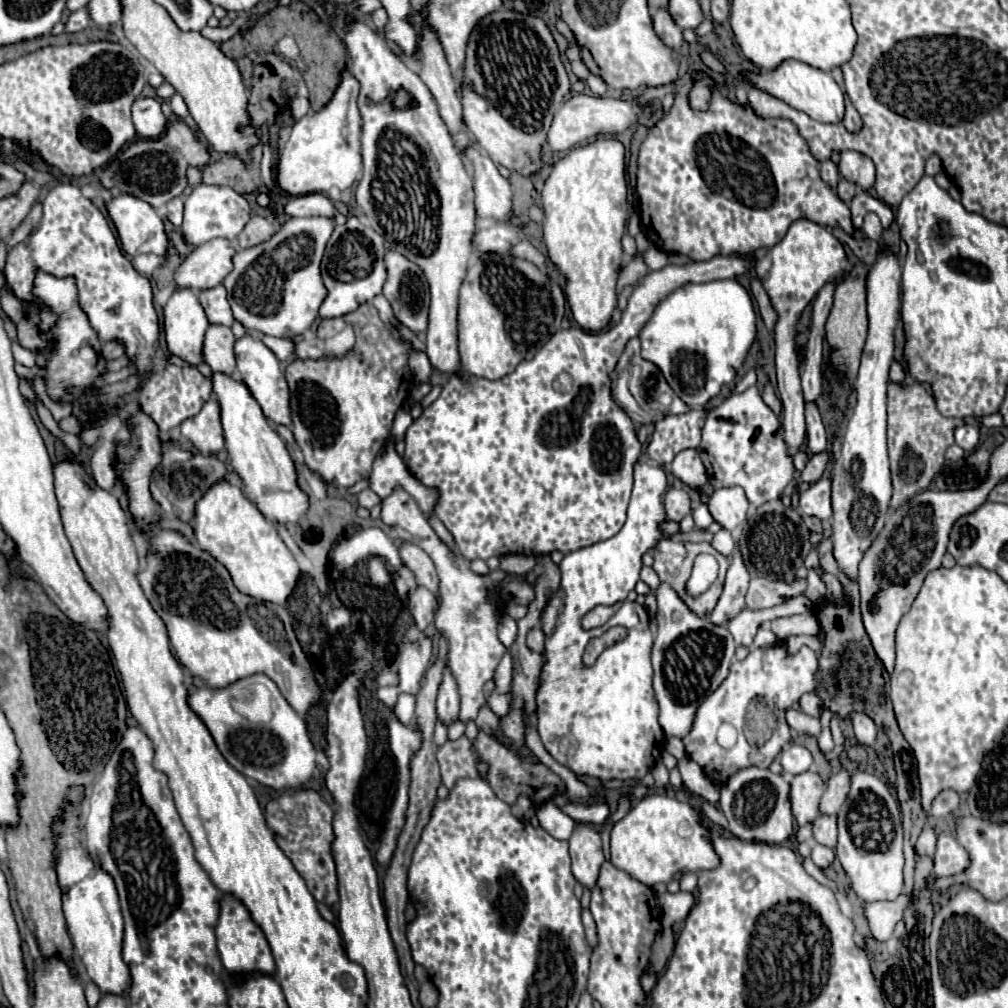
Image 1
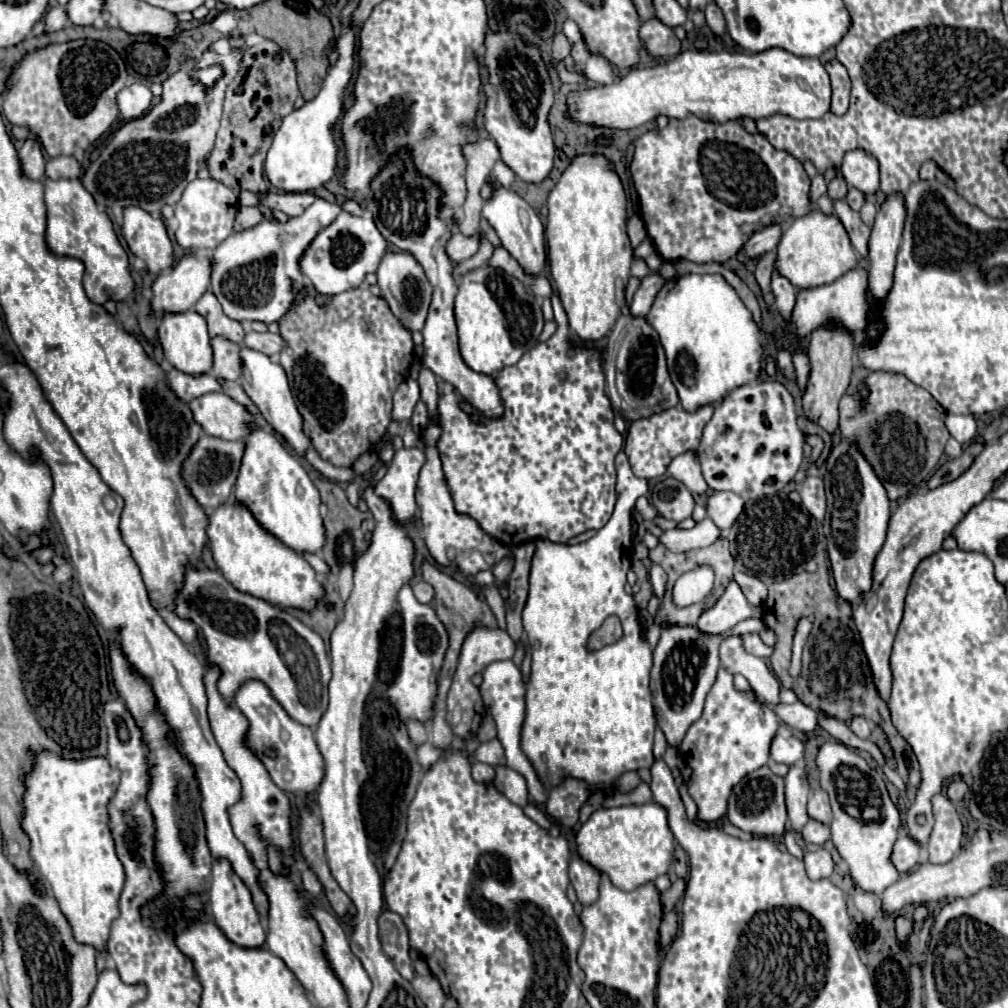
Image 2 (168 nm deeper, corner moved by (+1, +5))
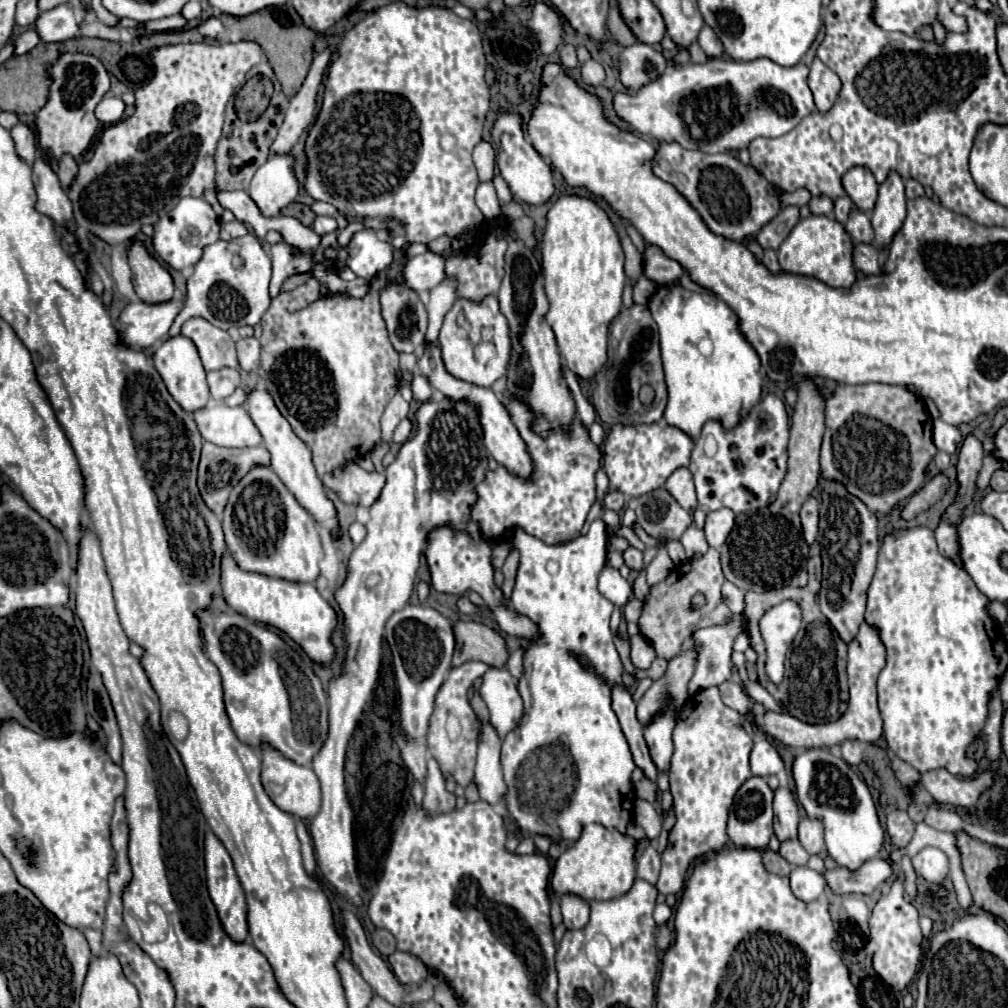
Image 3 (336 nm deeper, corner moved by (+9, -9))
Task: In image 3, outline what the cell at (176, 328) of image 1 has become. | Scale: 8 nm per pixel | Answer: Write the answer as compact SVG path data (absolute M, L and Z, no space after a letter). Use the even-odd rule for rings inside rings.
M178 335L178 337L162 341L154 353L154 365L156 365L158 373L162 375L170 395L176 399L176 403L180 403L180 407L184 411L192 413L208 403L210 393L208 393L208 383L206 383L206 371L202 367L196 345L188 337Z

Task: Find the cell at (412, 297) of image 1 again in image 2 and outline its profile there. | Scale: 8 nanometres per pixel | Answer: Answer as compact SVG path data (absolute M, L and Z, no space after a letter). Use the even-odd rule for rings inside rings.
M388 251L382 257L382 263L378 267L376 277L378 277L378 287L382 289L382 297L388 301L390 309L396 313L400 323L410 331L422 331L426 315L428 315L430 299L432 299L432 287L426 279L424 271L416 263L416 259L410 253Z

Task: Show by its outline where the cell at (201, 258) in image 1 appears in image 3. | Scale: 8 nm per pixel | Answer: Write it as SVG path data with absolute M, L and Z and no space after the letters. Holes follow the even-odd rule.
M176 299L160 305L148 305L142 301L128 303L118 317L118 321L124 325L124 329L118 331L120 343L130 349L146 349L162 341L180 309L182 301Z

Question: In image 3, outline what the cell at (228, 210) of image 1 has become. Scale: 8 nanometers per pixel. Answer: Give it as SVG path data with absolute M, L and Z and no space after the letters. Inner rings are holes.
M184 197L170 213L166 213L164 217L158 219L158 223L154 223L152 247L164 263L168 263L176 271L182 271L194 265L200 259L202 249L210 243L216 243L218 239L220 239L220 219L210 207L210 203L206 199Z

